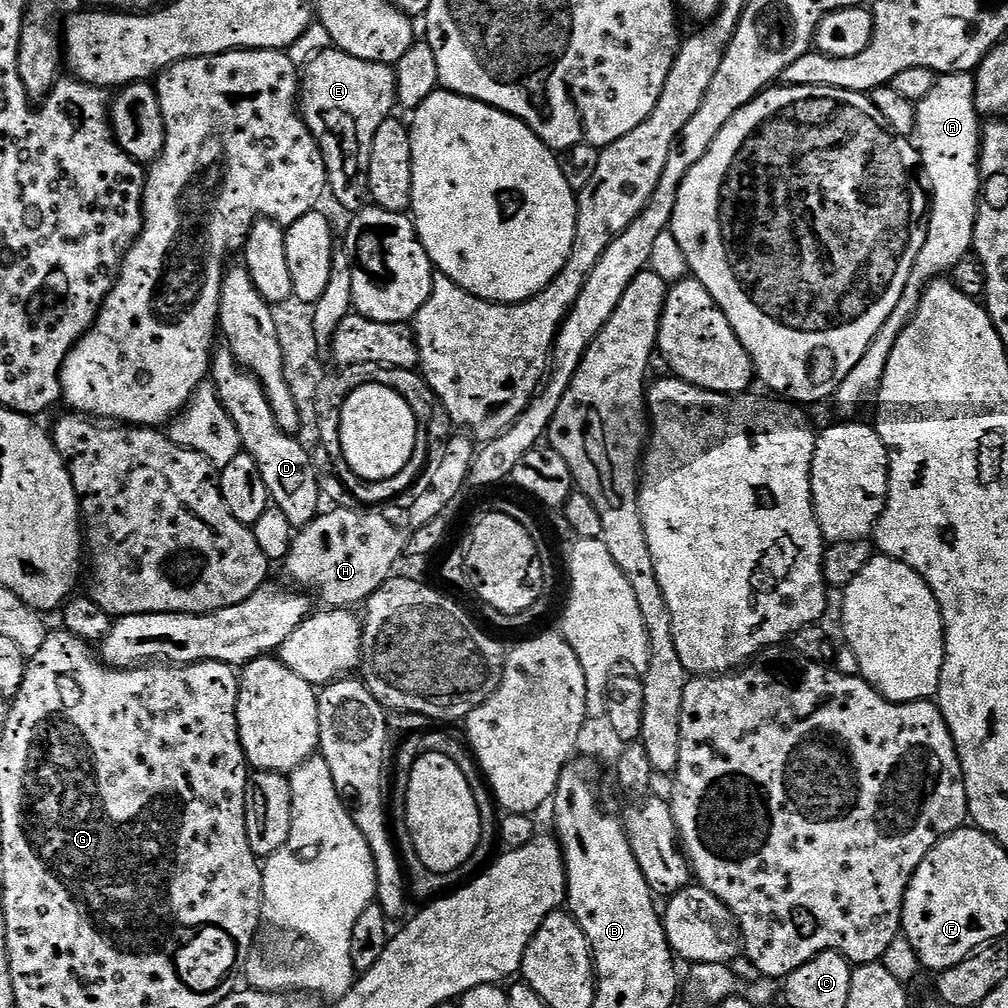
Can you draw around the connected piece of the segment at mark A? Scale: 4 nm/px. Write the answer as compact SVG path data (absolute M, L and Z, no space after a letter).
M945 72L937 75L934 90L926 94L916 105L916 130L915 135L920 136L918 147L920 149L920 162L923 175L926 177L927 187L930 189L930 211L928 213L928 233L926 242L914 262L914 270L910 270L910 278L906 282L906 290L902 290L902 298L898 298L898 306L890 310L890 318L874 334L874 342L866 346L866 354L858 361L858 366L842 378L842 386L838 386L834 397L834 405L841 412L841 417L848 418L852 411L871 397L877 391L884 377L886 362L890 362L890 350L894 350L894 342L902 334L902 330L910 322L910 318L918 310L920 299L924 296L924 290L933 280L948 274L948 271L963 258L973 251L972 239L974 238L974 226L976 225L976 210L980 206L980 193L982 181L980 178L980 137L982 135L982 117L976 111L976 82L973 73L970 72Z

